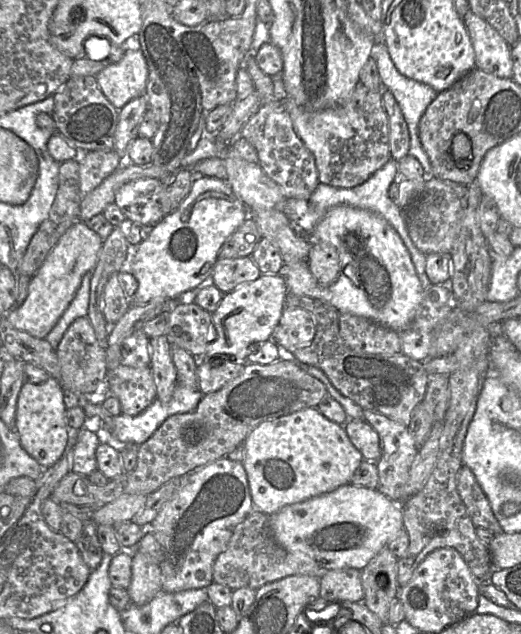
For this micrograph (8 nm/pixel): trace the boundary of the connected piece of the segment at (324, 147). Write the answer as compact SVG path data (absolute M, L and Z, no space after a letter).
M280 76L271 77L274 98L282 103L296 134L313 154L320 183L339 188L355 187L390 160L389 123L382 103L382 91L369 89L358 82L344 104L307 111L287 94Z

